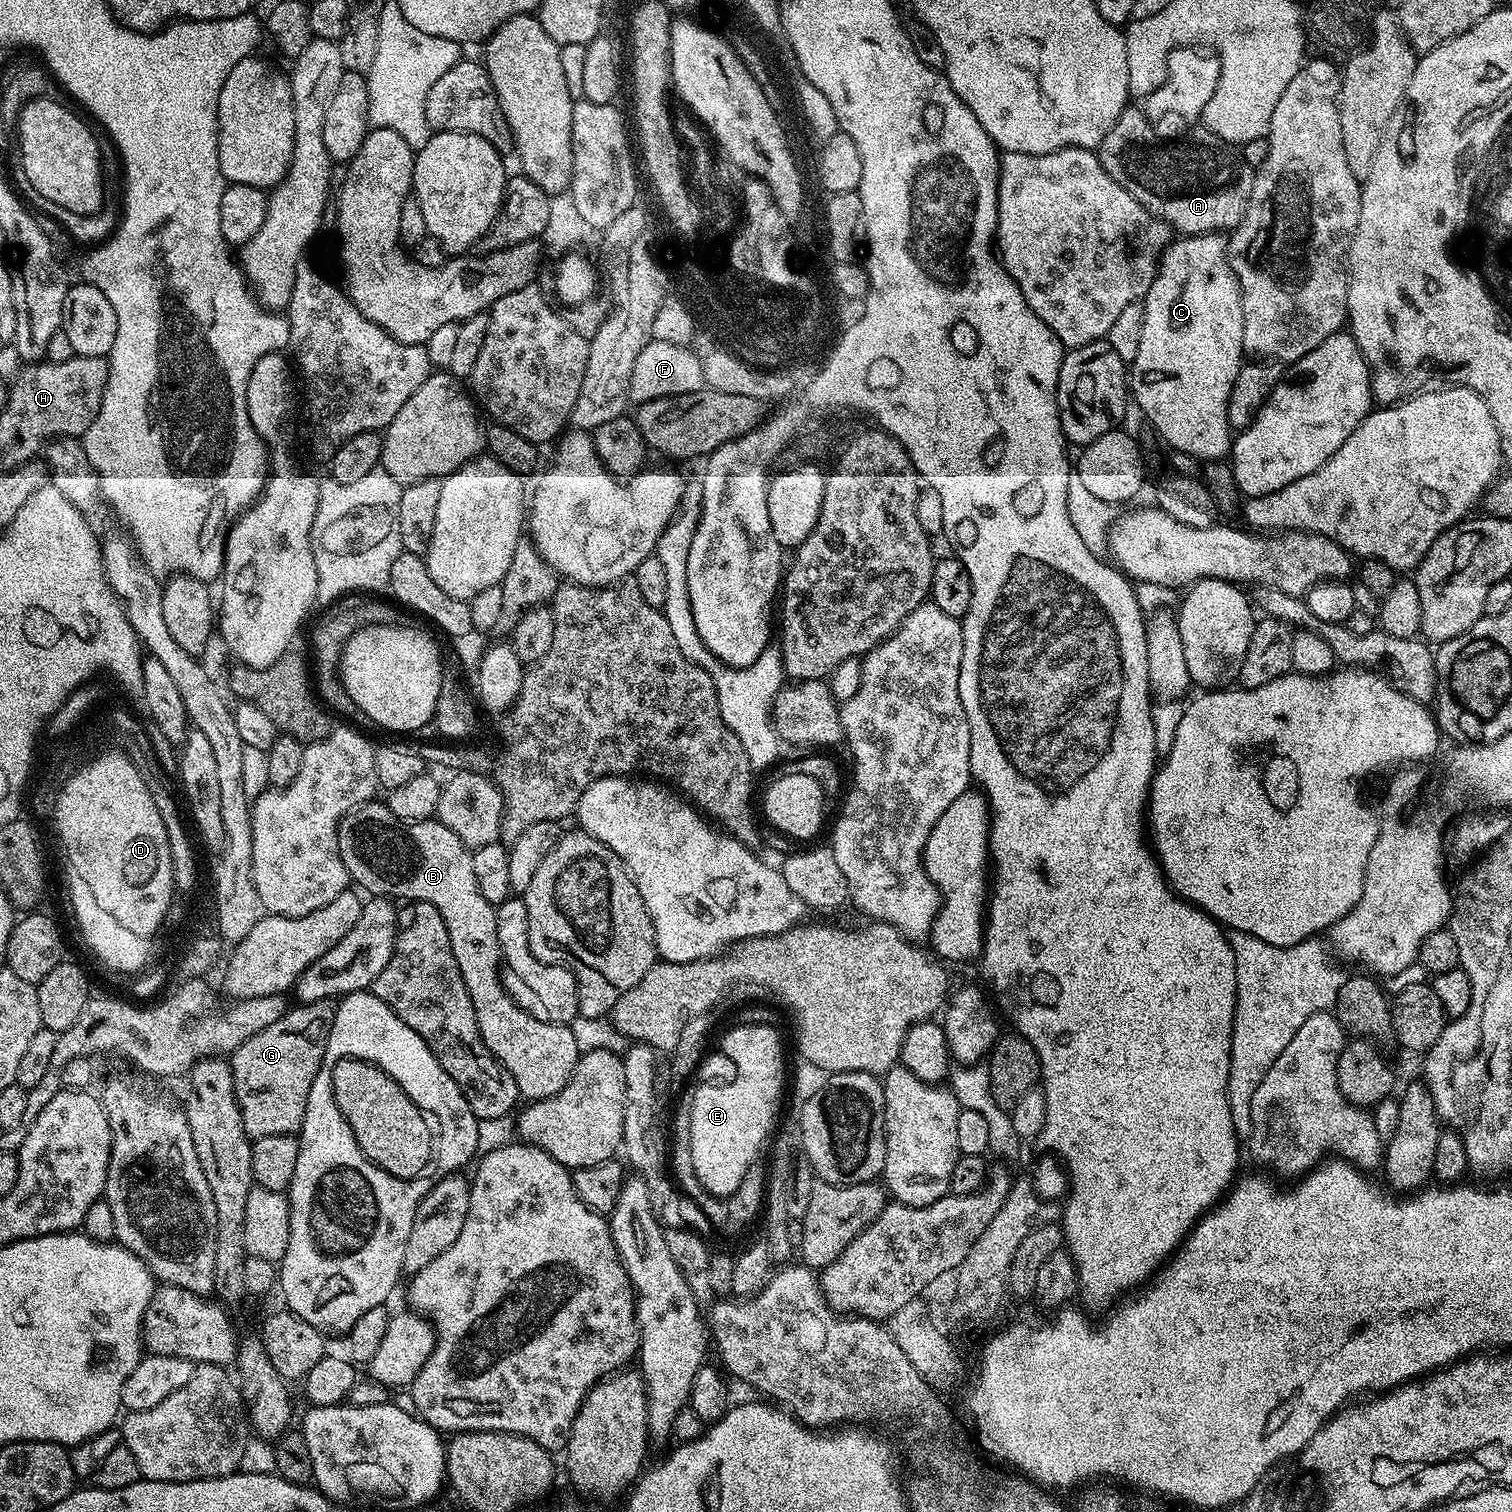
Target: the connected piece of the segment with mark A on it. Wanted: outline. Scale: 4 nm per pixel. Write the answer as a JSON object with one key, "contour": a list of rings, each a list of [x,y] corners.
{"contour":[[[1129,106],[1125,108],[1123,114],[1118,118],[1118,122],[1114,122],[1114,126],[1110,126],[1110,130],[1106,134],[1106,138],[1102,138],[1098,155],[1102,166],[1106,170],[1106,174],[1110,174],[1110,178],[1114,178],[1114,182],[1118,182],[1118,186],[1122,186],[1132,195],[1135,200],[1142,202],[1142,206],[1146,206],[1146,210],[1150,210],[1152,215],[1160,220],[1165,220],[1172,229],[1173,233],[1185,236],[1206,236],[1209,234],[1228,234],[1232,229],[1237,228],[1242,222],[1242,218],[1246,214],[1246,206],[1250,202],[1250,194],[1252,193],[1252,177],[1254,175],[1253,168],[1246,163],[1239,155],[1236,156],[1231,147],[1217,146],[1212,144],[1172,144],[1176,142],[1165,143],[1163,139],[1157,137],[1155,127],[1149,122],[1147,116],[1139,107]]]}

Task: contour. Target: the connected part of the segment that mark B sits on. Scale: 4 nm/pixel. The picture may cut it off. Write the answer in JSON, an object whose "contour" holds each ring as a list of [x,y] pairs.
{"contour":[[[376,803],[358,805],[347,812],[338,825],[338,850],[351,883],[361,884],[372,896],[395,898],[397,901],[430,902],[434,910],[442,914],[442,922],[446,922],[446,930],[450,934],[450,950],[454,950],[458,970],[462,970],[462,982],[466,982],[466,994],[470,994],[474,1018],[478,1018],[478,1030],[482,1034],[482,1042],[486,1042],[486,1050],[490,1050],[490,1054],[494,1054],[494,1058],[508,1071],[510,1078],[514,1078],[514,1086],[518,1086],[525,1101],[541,1100],[558,1094],[558,1090],[570,1082],[570,1074],[574,1074],[574,1066],[580,1061],[582,1054],[578,1050],[578,1042],[574,1042],[569,1025],[549,1024],[539,1015],[531,1016],[504,989],[500,981],[502,957],[498,946],[496,905],[486,902],[486,898],[482,898],[482,890],[478,890],[472,852],[458,838],[458,834],[454,834],[454,830],[442,826],[439,820],[433,818],[411,824],[394,818],[387,803]]]}

